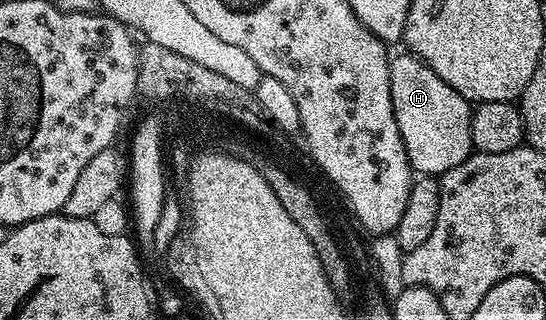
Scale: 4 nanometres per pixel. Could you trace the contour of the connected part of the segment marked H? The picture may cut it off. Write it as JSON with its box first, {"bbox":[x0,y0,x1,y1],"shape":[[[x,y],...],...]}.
{"bbox":[389,52,473,176],"shape":[[[410,52],[394,55],[389,68],[389,96],[393,96],[393,116],[397,116],[397,128],[401,130],[401,140],[405,144],[407,159],[412,171],[419,176],[442,176],[449,168],[457,168],[473,152],[471,145],[472,103],[449,88],[429,64],[416,58]]]}

